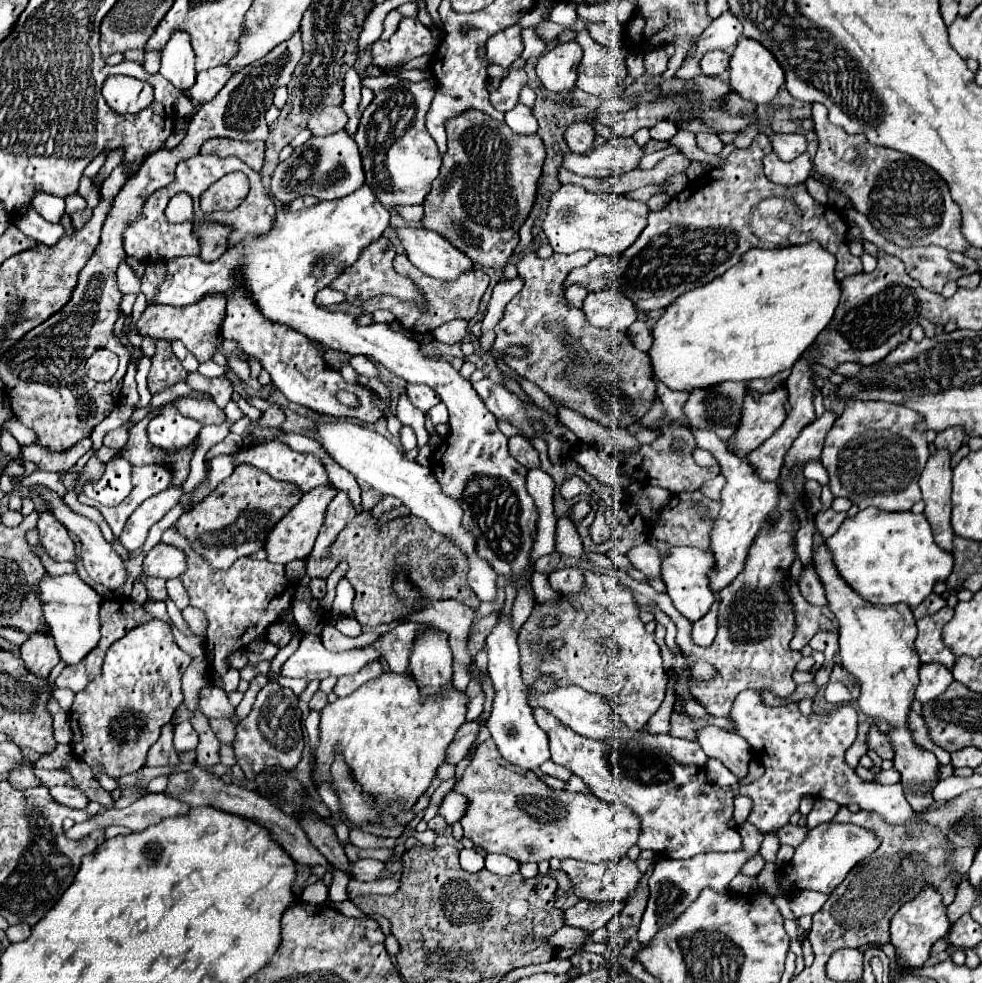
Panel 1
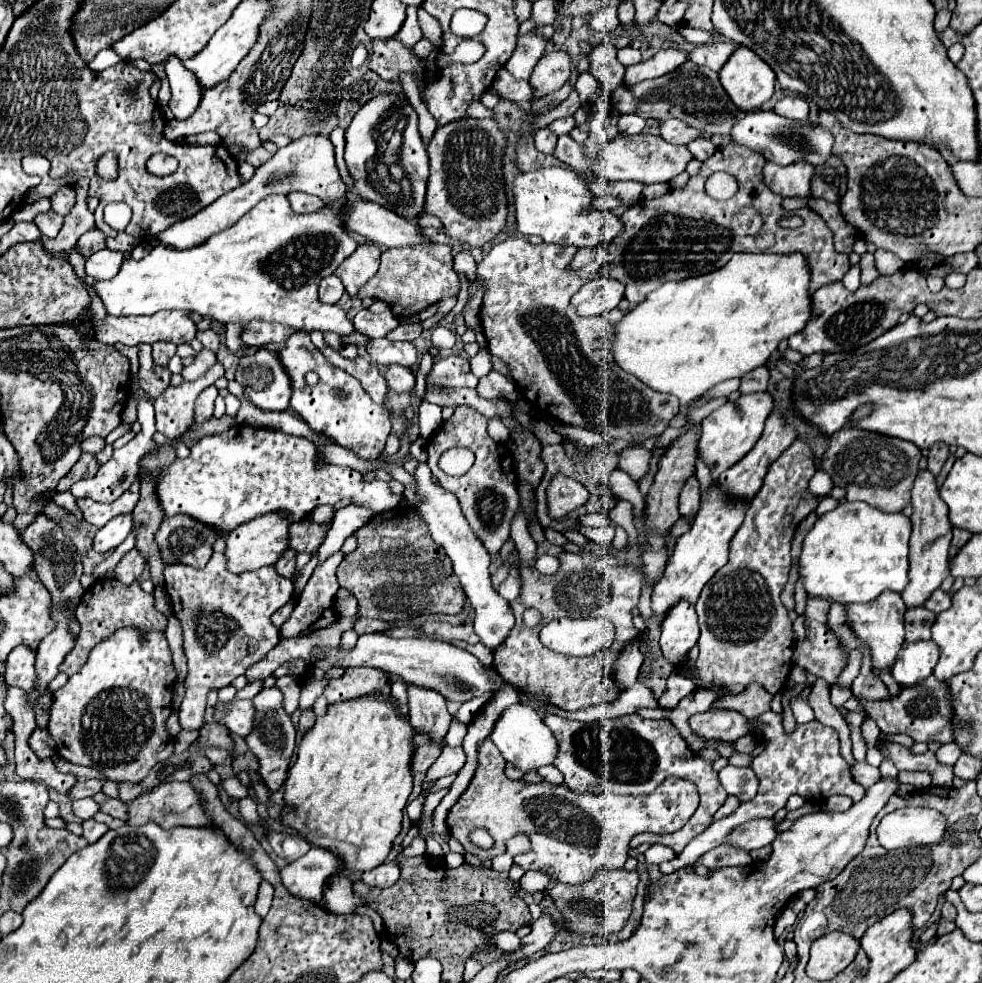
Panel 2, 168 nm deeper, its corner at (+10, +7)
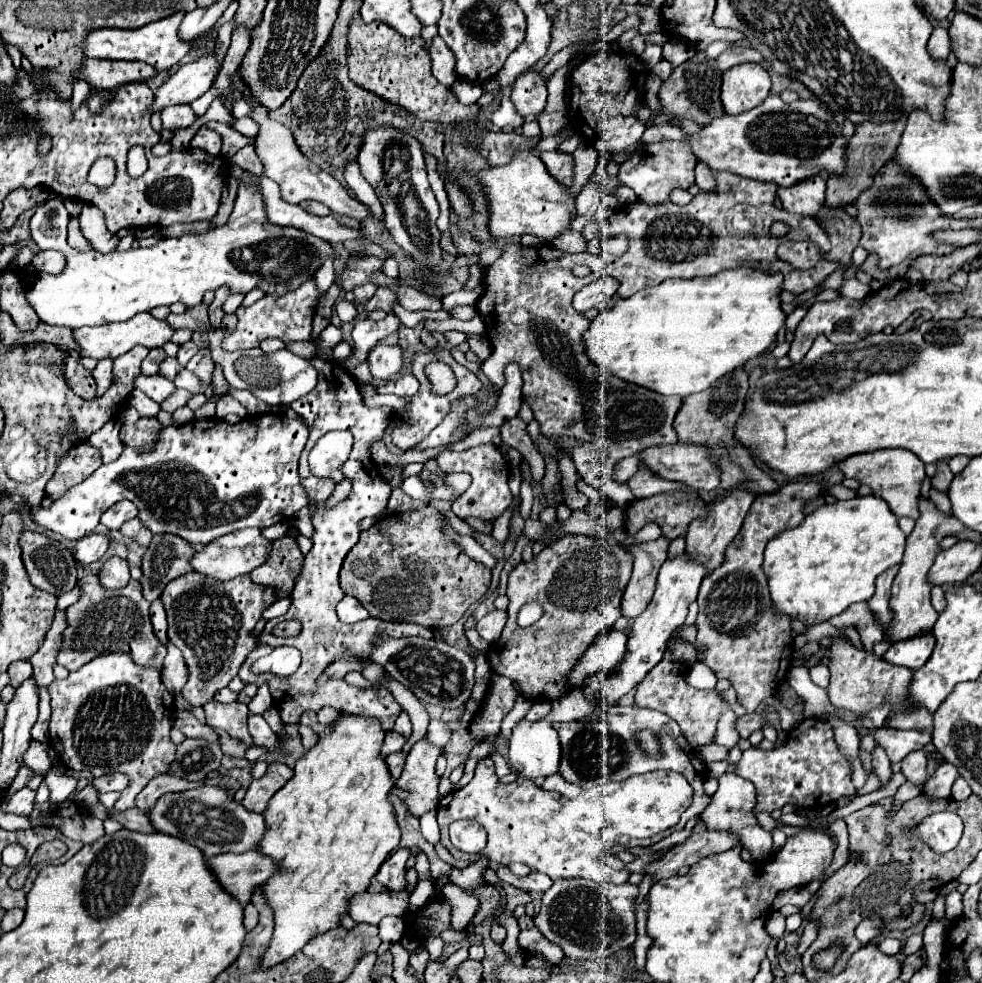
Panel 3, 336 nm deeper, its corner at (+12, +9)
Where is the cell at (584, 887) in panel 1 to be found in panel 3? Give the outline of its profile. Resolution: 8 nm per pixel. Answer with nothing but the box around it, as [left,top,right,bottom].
[533,879,639,961]

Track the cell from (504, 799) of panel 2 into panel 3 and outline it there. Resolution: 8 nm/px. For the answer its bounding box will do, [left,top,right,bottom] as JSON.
[437,757,693,883]

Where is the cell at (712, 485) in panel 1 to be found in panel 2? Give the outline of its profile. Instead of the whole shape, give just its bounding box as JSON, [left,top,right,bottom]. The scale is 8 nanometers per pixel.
[679,477,699,519]

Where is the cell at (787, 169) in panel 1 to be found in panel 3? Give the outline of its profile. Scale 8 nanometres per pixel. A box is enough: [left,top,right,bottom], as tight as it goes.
[779,177,825,217]

